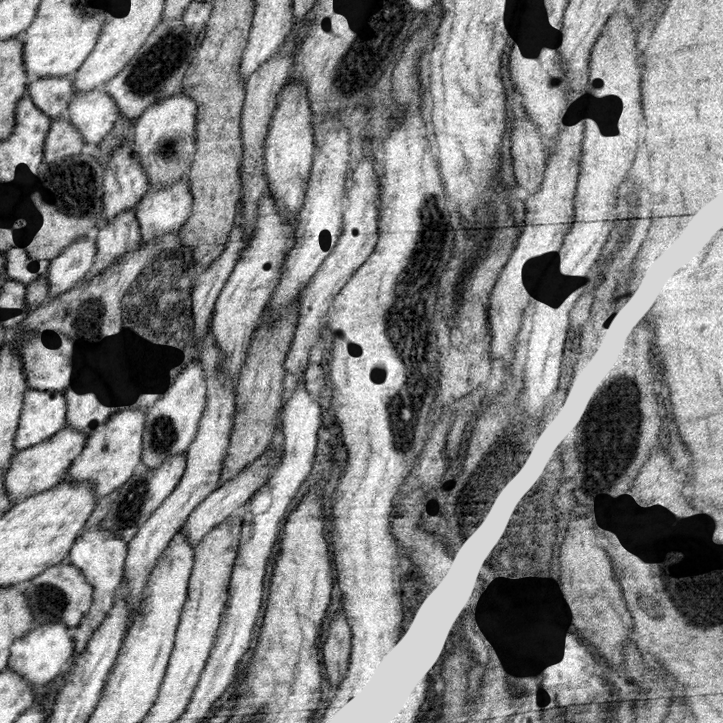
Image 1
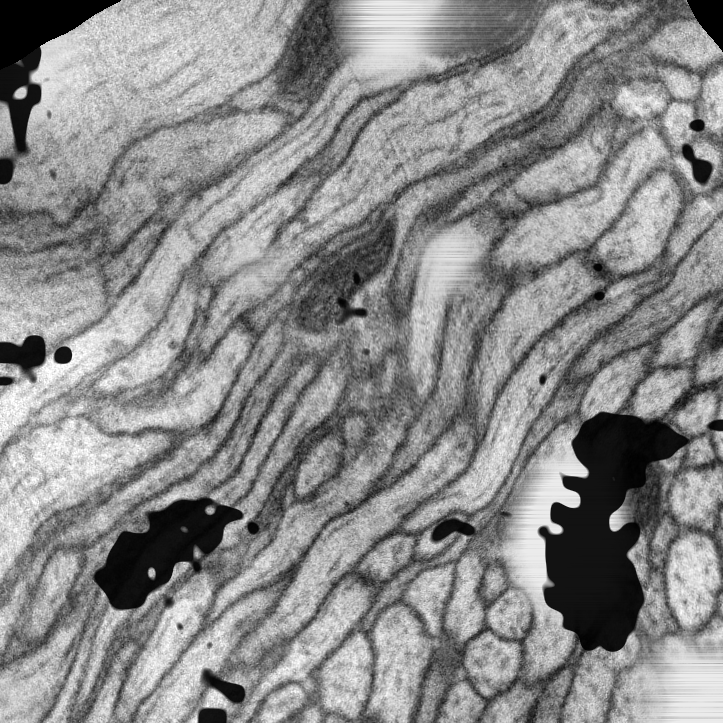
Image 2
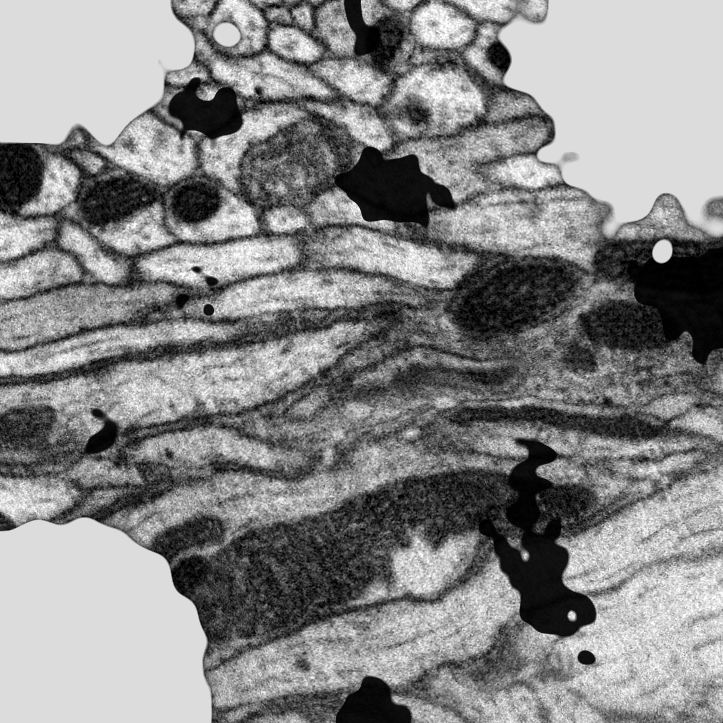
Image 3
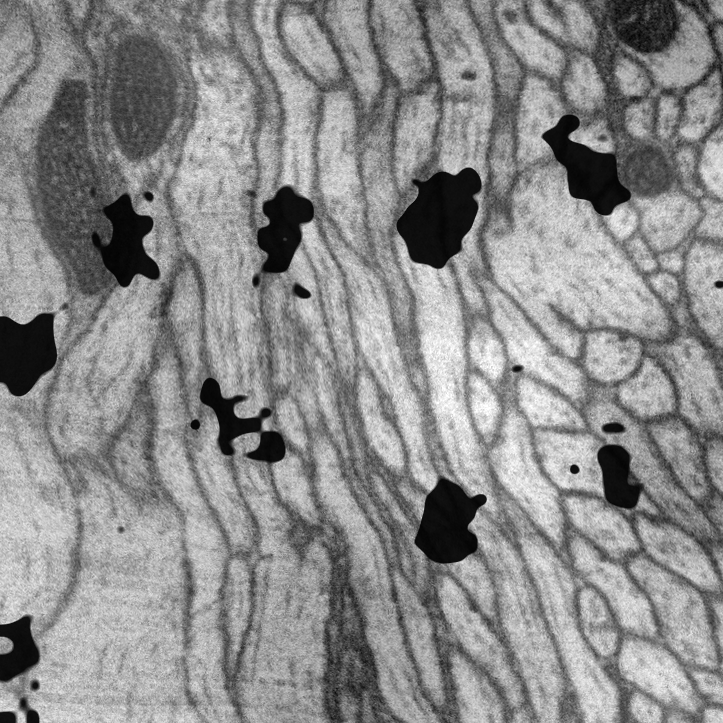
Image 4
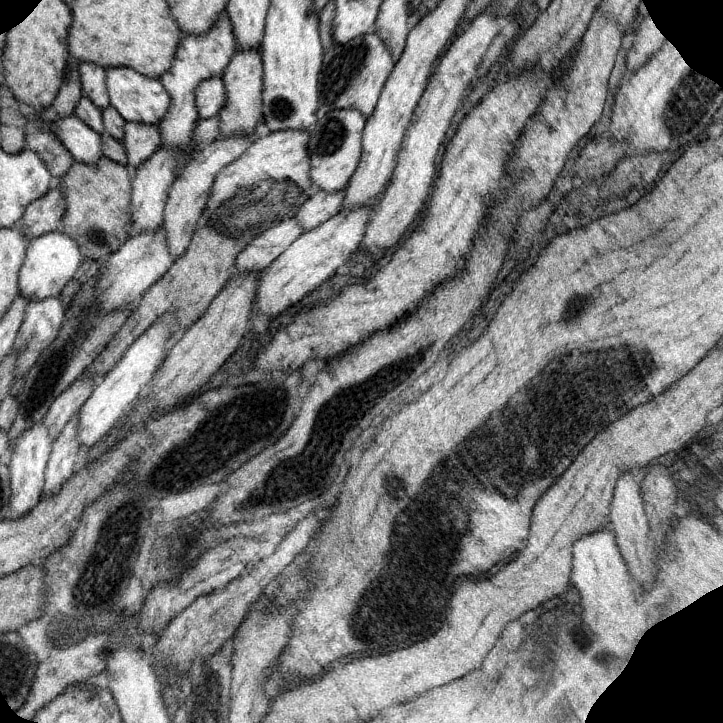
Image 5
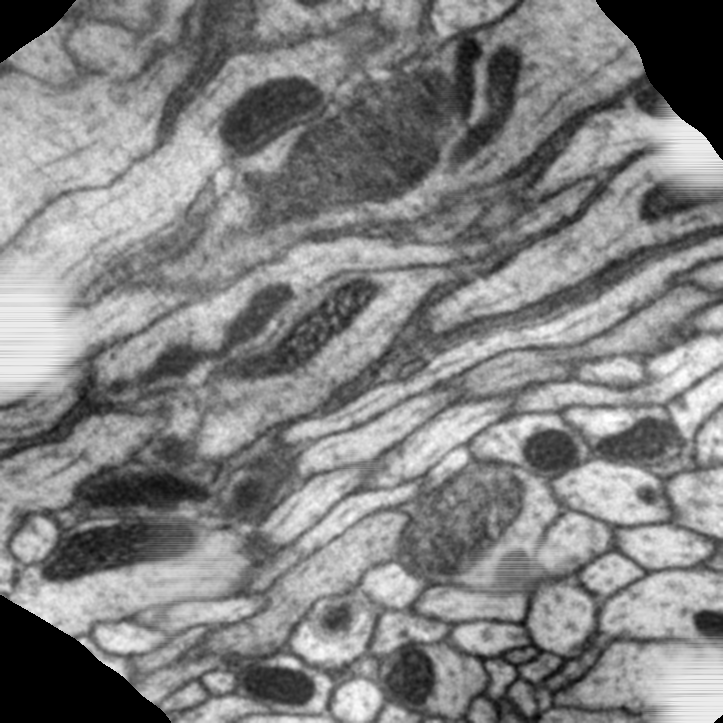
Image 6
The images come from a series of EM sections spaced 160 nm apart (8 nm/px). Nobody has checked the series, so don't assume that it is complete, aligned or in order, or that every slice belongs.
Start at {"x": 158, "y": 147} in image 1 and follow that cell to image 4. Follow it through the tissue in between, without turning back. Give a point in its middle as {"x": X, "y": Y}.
{"x": 540, "y": 52}

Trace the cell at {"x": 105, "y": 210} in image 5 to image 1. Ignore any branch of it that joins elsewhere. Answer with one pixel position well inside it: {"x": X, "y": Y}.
{"x": 65, "y": 203}

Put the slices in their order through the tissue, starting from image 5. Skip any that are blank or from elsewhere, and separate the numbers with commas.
5, 3, 6, 1, 2, 4

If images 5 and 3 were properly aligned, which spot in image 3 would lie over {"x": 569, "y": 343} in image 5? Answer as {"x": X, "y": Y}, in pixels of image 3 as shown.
{"x": 227, "y": 541}

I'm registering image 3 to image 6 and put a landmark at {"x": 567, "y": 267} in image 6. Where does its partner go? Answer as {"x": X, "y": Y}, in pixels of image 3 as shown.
{"x": 138, "y": 395}

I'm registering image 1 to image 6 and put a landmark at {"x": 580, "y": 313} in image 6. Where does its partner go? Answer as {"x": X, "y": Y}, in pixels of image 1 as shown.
{"x": 239, "y": 549}

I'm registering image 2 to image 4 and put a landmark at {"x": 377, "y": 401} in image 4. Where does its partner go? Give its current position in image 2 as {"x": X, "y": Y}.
{"x": 351, "y": 423}

